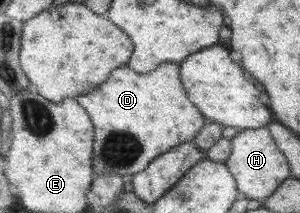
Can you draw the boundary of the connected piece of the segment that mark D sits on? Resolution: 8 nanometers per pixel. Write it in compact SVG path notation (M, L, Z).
M164 63L147 75L133 71L128 65L112 73L101 89L95 89L77 102L89 109L97 125L94 141L96 174L134 175L145 171L149 164L166 155L180 144L192 143L209 120L189 101L181 83L181 66Z

